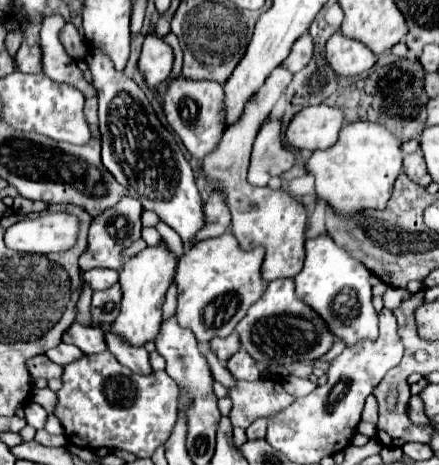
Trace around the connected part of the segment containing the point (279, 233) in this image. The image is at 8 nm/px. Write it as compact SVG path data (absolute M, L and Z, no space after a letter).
M283 64L277 66L269 78L265 80L263 88L255 94L253 102L249 102L245 114L241 120L233 126L229 126L217 148L203 160L203 170L207 178L225 192L227 204L233 216L233 234L239 240L241 250L251 250L257 246L265 248L265 260L261 266L261 276L269 284L279 278L295 278L303 268L305 258L305 224L307 224L307 212L303 204L299 204L291 194L283 190L271 190L271 188L257 188L247 184L247 169L249 167L251 146L255 142L257 130L261 120L273 110L275 102L281 98L285 88L289 86L293 78L293 72L289 72Z

